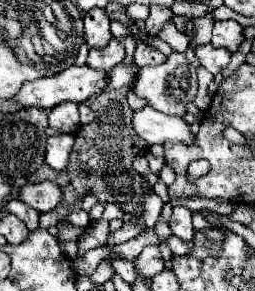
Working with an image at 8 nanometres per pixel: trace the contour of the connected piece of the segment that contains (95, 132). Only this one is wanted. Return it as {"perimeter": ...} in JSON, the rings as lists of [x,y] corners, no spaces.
{"perimeter":[[[129,86],[123,88],[105,88],[103,94],[93,96],[93,100],[87,100],[87,104],[95,110],[93,124],[81,126],[75,134],[75,146],[69,156],[69,164],[65,170],[57,172],[51,166],[43,164],[33,176],[29,176],[29,182],[43,182],[51,180],[57,182],[63,190],[63,204],[75,204],[79,196],[97,196],[99,202],[113,202],[117,204],[125,214],[135,214],[135,218],[143,216],[143,196],[147,194],[147,184],[143,178],[135,172],[133,160],[137,156],[143,156],[149,148],[149,144],[139,138],[133,130],[131,118],[133,110],[129,108],[125,96],[129,92]]]}

